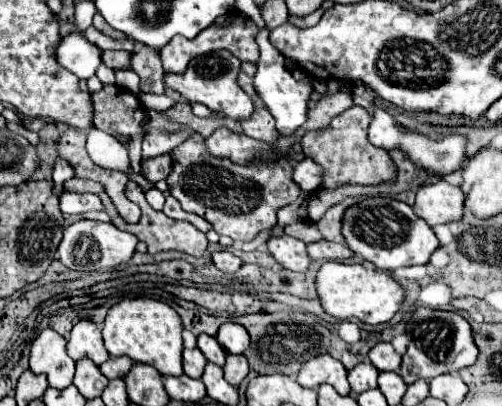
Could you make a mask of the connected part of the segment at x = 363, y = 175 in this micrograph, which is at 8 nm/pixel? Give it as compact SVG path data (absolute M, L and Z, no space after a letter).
M354 106L332 118L332 122L324 130L306 132L306 136L302 136L302 152L324 168L324 182L320 190L338 188L338 184L380 184L394 178L394 162L390 160L388 152L374 148L366 140L368 124L368 112L360 106Z

